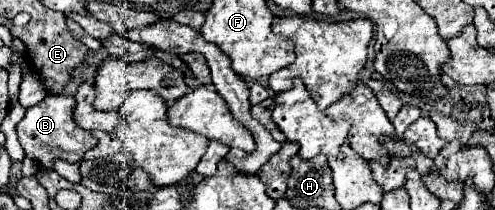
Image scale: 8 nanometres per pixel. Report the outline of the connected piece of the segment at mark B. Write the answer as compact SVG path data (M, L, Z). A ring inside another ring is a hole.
M47 95L41 103L29 107L25 117L17 123L17 135L19 135L19 141L25 149L25 153L29 159L39 163L39 167L51 169L55 159L63 159L67 163L79 163L83 159L85 151L89 151L97 145L97 139L73 121L73 109L75 109L73 97Z

